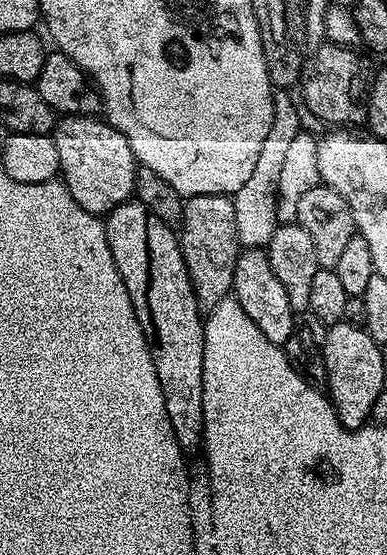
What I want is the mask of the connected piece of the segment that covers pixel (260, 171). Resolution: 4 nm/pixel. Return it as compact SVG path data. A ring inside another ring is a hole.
M284 90L277 91L273 95L274 122L270 122L270 131L266 133L266 142L262 142L262 151L258 154L258 162L254 166L254 171L250 173L248 181L242 185L242 190L238 190L232 196L234 226L238 226L241 249L264 248L270 242L270 238L274 238L274 230L278 226L276 222L276 195L278 194L278 173L282 171L282 157L286 155L286 150L290 147L290 141L302 130L302 124L300 124L301 109L298 104L298 109L296 109L295 102L288 95L289 93Z

